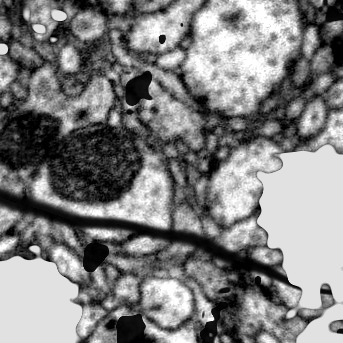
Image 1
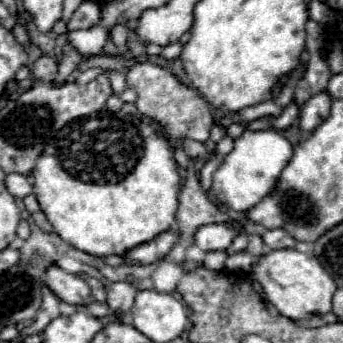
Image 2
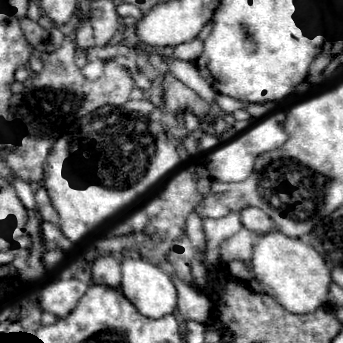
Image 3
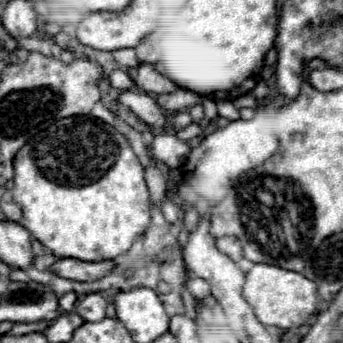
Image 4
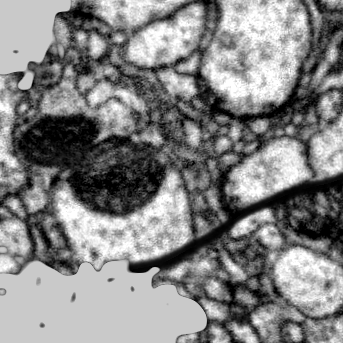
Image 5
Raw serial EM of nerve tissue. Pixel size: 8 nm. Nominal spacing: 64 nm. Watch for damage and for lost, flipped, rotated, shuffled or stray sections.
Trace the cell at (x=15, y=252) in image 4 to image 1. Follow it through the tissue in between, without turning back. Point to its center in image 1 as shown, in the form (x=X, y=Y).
(x=63, y=264)

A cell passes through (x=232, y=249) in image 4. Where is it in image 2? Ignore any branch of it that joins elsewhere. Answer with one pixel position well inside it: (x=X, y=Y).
(x=277, y=239)

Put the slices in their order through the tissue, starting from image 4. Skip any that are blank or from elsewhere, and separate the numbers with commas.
4, 5, 3, 1, 2

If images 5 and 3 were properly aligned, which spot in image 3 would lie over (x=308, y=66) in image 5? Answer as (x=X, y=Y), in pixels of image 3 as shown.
(x=316, y=67)

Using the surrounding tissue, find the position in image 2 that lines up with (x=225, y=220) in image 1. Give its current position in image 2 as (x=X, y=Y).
(x=231, y=204)

